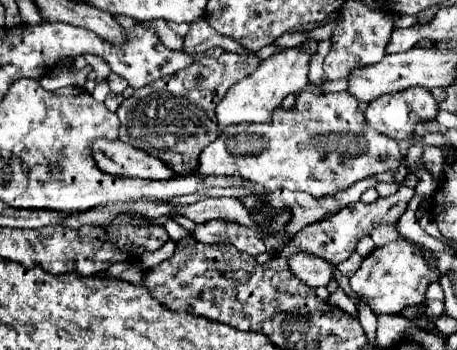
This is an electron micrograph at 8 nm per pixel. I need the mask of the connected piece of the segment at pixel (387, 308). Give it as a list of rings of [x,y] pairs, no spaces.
[[[395,241],[373,249],[361,269],[351,277],[351,289],[363,297],[363,301],[373,309],[373,313],[401,313],[409,305],[425,303],[425,291],[433,281],[439,281],[441,273],[431,267],[421,249],[409,241]]]

